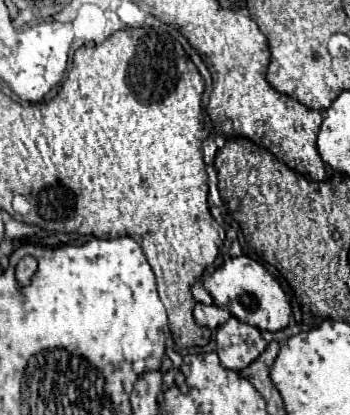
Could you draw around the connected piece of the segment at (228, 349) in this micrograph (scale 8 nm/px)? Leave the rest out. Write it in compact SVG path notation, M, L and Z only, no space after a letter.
M231 317L223 327L217 329L215 341L221 365L235 371L253 363L267 347L261 331L239 321L237 317Z

